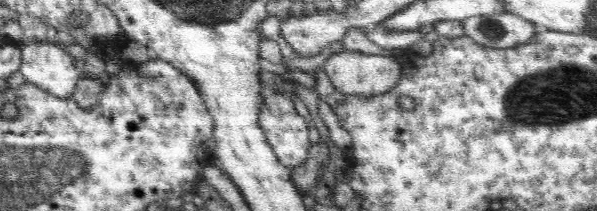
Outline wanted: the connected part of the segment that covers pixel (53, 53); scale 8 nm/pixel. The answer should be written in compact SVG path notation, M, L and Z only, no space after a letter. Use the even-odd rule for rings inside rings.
M58 40L30 43L21 46L20 72L25 81L35 84L47 93L68 98L83 74L77 70L73 58L58 45Z

